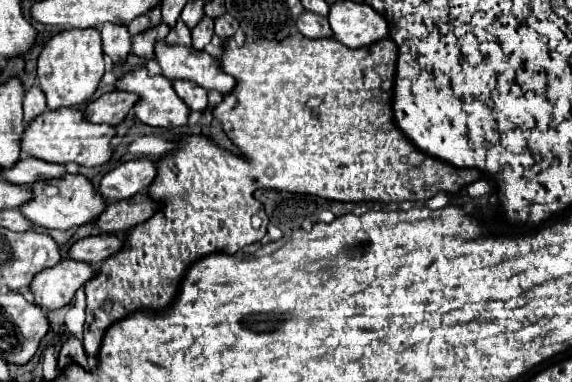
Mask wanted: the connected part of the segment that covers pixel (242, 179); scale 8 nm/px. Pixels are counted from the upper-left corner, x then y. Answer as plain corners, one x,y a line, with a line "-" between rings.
295,34
295,36
287,36
283,40
267,40
267,38
259,38
253,42
245,42
243,46
239,46
233,38
223,40
223,54
219,58
221,70
229,76
235,78
235,90
231,90
229,94
223,96
223,100
213,108
213,116
221,122
223,132
229,136
229,140
233,142
233,146
237,146
241,150
241,154
233,154
229,150
223,150
221,146
217,146
209,136
179,136
177,140
173,140
175,150
157,158
155,168
157,168
157,176
149,186
149,198
153,198
159,208
155,210
155,214
145,220
143,224
131,228
125,236
123,248
119,250
119,254
113,254
109,258
103,260
101,268
97,270
97,276
91,278
85,284
85,296
87,296
87,320
85,320
85,352
89,356
95,356
99,350
99,342
105,334
105,330
121,316
127,316
135,310
163,310
163,306
175,298
177,288
179,288
179,278
183,278
187,266
191,262
195,262
201,256
207,256
209,252
225,252
225,254
235,254
237,250
241,250
243,246
261,240
266,234
269,219
264,211
264,207
253,198
253,192
257,188
279,188
279,191
285,190
299,194
313,194
325,200
339,200
339,202
401,202
401,200
413,200
413,202
423,202
429,200
431,196
435,196
437,192
459,192
461,188
465,188
467,184
475,182
481,178
479,170
473,168
455,168
447,162
441,162
437,158
425,156
421,154
417,148
413,148
413,144
409,140
405,140
405,136
401,134
401,130
397,130
393,118
391,118
391,86
393,86
393,72
395,72
395,62
397,62
397,46
393,40
383,38
371,46
363,46
359,50
347,50
347,46
343,46
341,42
335,42
335,38
321,38
321,40
309,40
303,34

